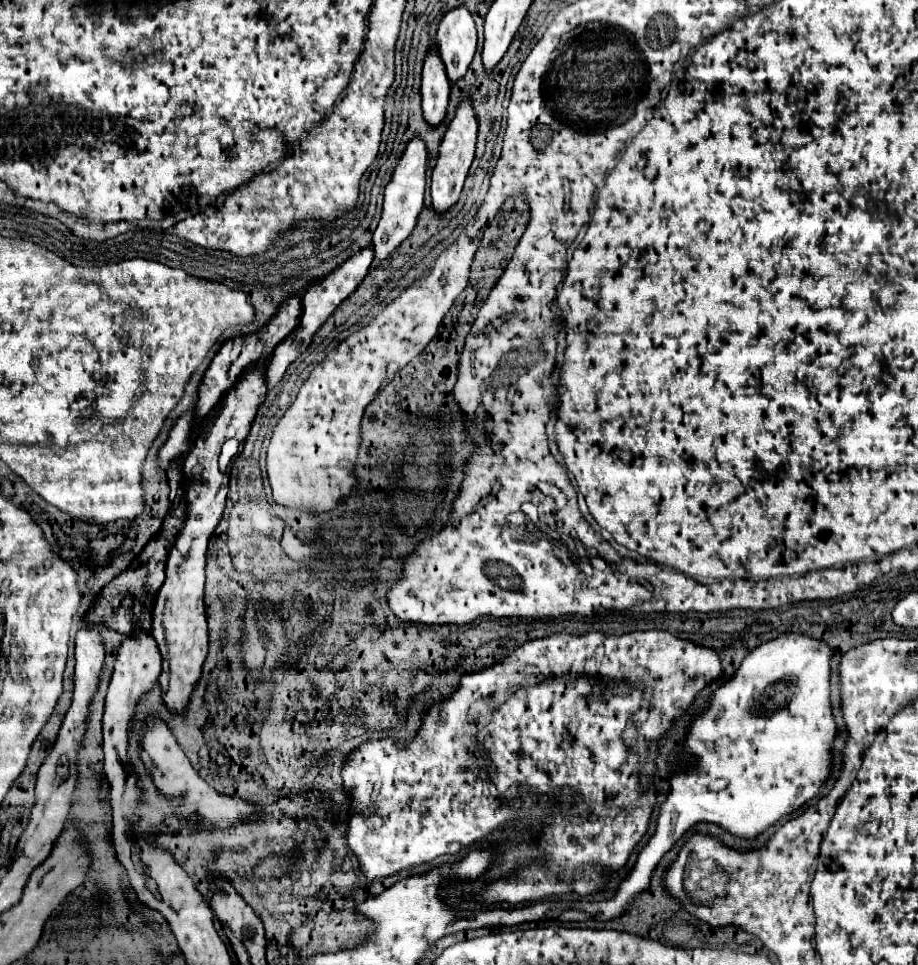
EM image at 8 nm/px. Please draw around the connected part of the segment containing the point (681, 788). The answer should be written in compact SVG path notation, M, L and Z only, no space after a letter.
M783 634L771 642L765 642L761 646L757 646L739 666L739 670L721 682L721 686L713 692L713 700L709 704L709 708L697 716L691 724L691 730L689 730L689 736L687 736L687 742L685 742L685 748L697 756L697 768L691 768L691 770L679 770L677 774L673 774L671 778L671 792L665 800L665 804L661 806L661 814L659 814L659 820L657 820L657 830L655 834L651 836L651 840L647 842L647 846L639 852L639 858L637 858L637 864L635 868L631 870L631 874L621 882L615 898L611 900L605 900L605 902L587 902L587 906L593 910L591 918L593 920L613 920L621 914L625 914L625 910L629 908L629 904L639 898L641 892L649 890L649 882L651 882L651 876L653 876L653 870L657 868L657 864L661 862L661 858L675 846L675 842L687 832L691 830L697 822L711 822L711 824L717 824L721 826L723 830L731 832L733 836L739 836L739 838L747 838L747 840L753 840L757 838L761 832L765 832L771 824L775 824L777 820L793 814L795 810L799 810L805 802L813 800L819 790L821 790L821 784L829 778L831 774L831 748L833 748L833 742L835 742L835 736L837 736L837 724L835 724L835 718L831 714L831 684L829 684L829 674L831 674L831 648L823 642L823 640L815 640L815 638L809 638L805 634Z

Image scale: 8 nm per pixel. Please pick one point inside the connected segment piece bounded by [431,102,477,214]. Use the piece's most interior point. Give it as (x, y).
(456, 153)

